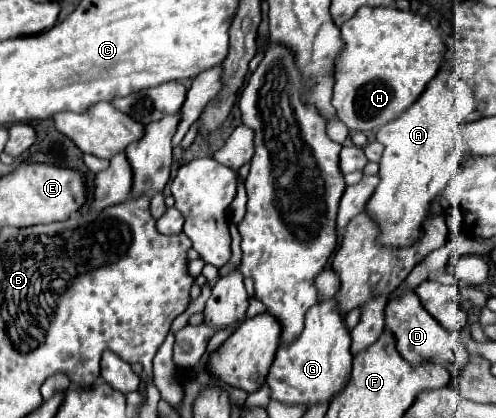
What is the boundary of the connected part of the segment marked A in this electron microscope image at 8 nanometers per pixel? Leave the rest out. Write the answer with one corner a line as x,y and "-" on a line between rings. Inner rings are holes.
459,39
455,40
453,57
441,67
417,103
377,131
377,141
385,145
385,151
379,163
381,183
367,201
367,211
379,221
379,227
383,227
379,235
381,243
395,247
413,243
419,237
419,227
429,211
429,203
443,191
451,173
459,169
465,153
461,131
467,123
467,115
475,111
475,71
475,59
471,59
471,53

